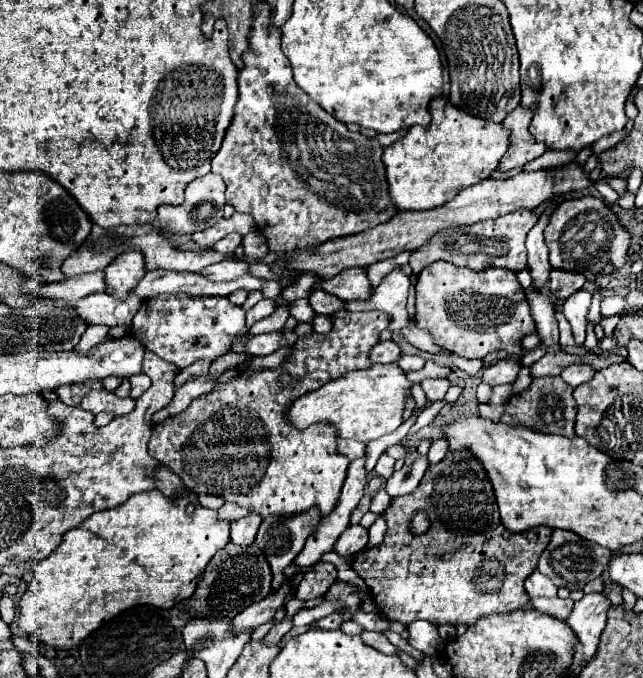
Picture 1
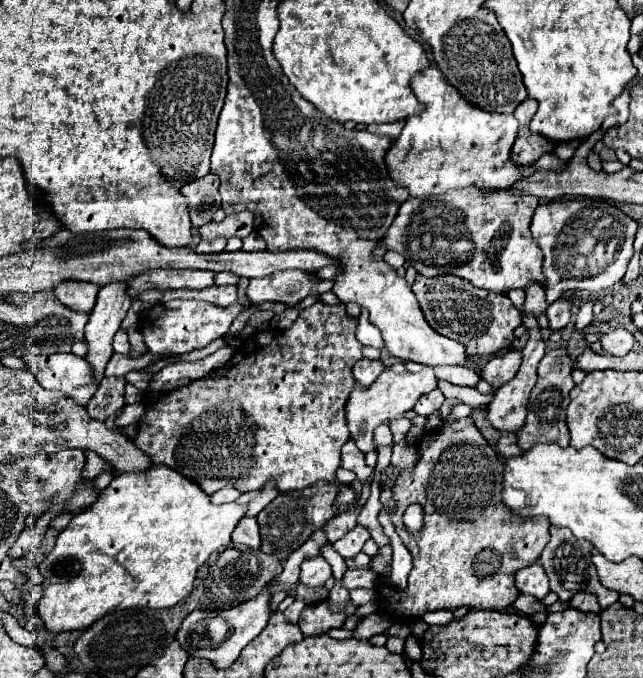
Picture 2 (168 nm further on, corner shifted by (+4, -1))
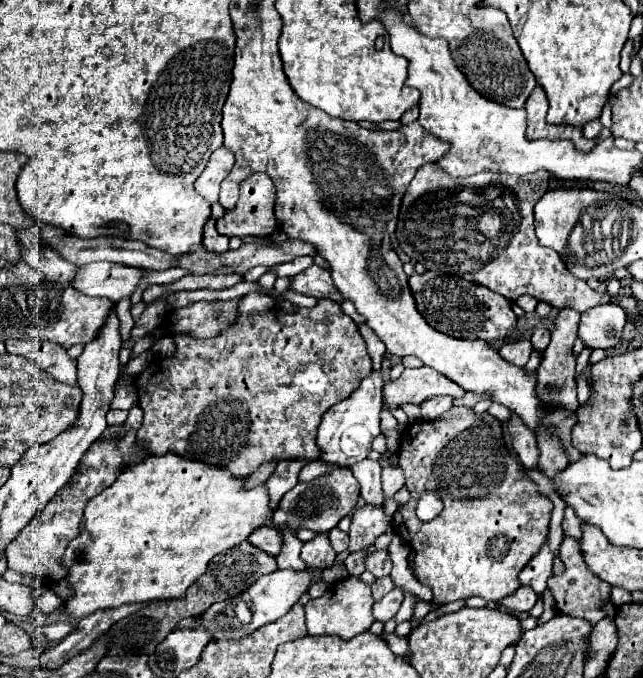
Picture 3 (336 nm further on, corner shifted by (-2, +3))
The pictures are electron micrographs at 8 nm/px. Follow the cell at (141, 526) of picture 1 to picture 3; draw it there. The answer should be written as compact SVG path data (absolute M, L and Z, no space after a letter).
M176 454L150 456L140 464L128 466L112 486L86 504L80 534L70 540L62 556L62 564L68 568L66 582L74 592L62 602L64 614L84 618L96 610L118 608L122 604L176 600L206 572L208 562L216 554L244 542L252 530L266 524L270 514L264 486L244 490L242 480L232 478L222 468L184 460Z

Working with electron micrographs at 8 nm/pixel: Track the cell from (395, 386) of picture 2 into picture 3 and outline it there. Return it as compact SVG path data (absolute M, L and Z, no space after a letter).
M422 366L422 368L406 368L398 380L388 380L384 384L384 404L388 408L402 404L422 404L424 400L448 394L454 398L462 398L466 394L456 382L448 380L444 374Z

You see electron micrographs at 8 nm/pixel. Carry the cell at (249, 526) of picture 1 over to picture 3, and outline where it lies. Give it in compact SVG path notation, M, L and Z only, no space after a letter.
M260 526L248 536L248 542L254 544L256 548L260 548L260 550L272 554L272 556L278 556L280 546L282 546L282 536L272 526Z

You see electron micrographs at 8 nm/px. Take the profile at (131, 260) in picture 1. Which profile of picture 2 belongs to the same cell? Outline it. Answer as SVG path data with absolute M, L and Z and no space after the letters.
M112 282L100 288L96 306L90 312L90 320L86 324L86 344L88 352L84 358L90 360L90 368L94 368L94 376L98 376L98 384L104 378L104 368L114 354L112 338L120 328L132 300L126 294L122 282Z

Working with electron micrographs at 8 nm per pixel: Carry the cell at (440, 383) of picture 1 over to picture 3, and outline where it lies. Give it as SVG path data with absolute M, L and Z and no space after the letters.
M432 396L426 402L422 402L420 408L422 408L422 418L424 420L436 420L446 410L452 408L452 396Z

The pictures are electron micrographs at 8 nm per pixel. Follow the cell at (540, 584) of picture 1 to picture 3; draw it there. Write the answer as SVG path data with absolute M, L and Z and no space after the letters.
M544 544L544 550L538 552L520 572L520 582L524 586L530 586L536 594L542 594L546 590L546 582L552 576L552 552L548 550L548 544Z

